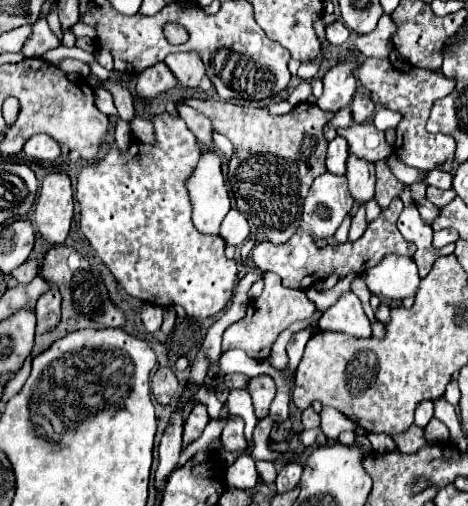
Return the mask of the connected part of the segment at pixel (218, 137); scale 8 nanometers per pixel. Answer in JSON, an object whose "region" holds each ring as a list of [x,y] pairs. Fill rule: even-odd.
{"region":[[[213,130],[213,146],[218,147],[218,150],[224,155],[226,161],[229,161],[233,155],[232,143],[224,136]]]}

